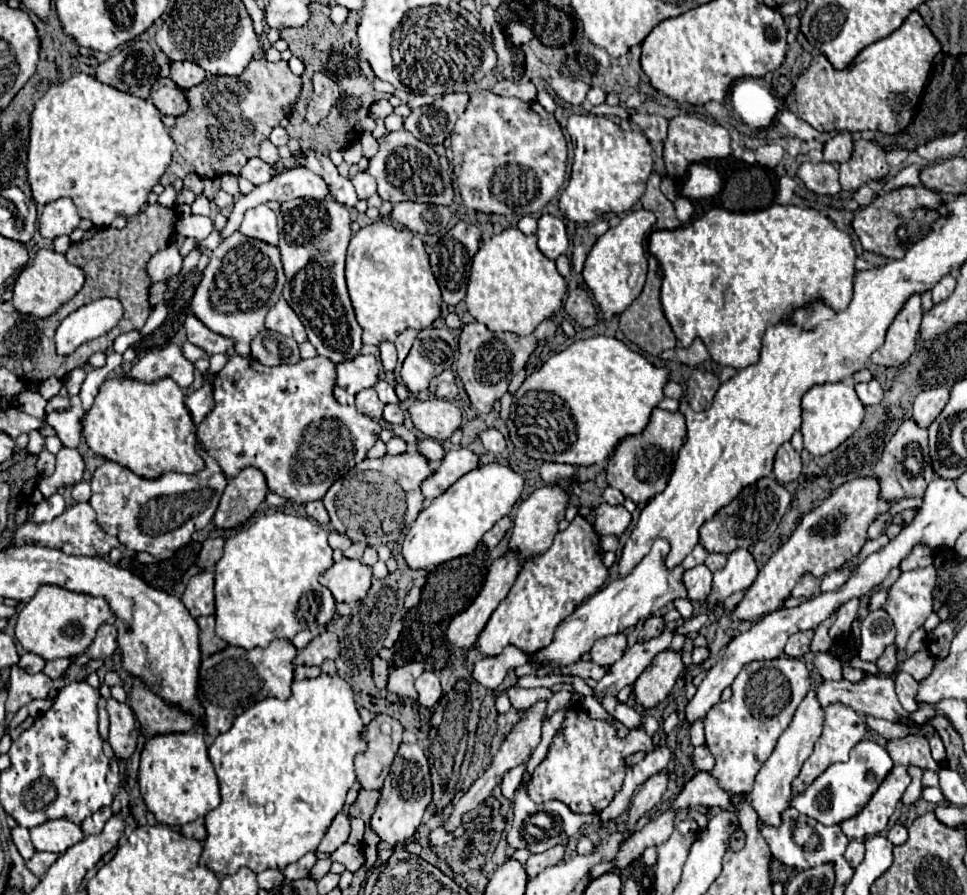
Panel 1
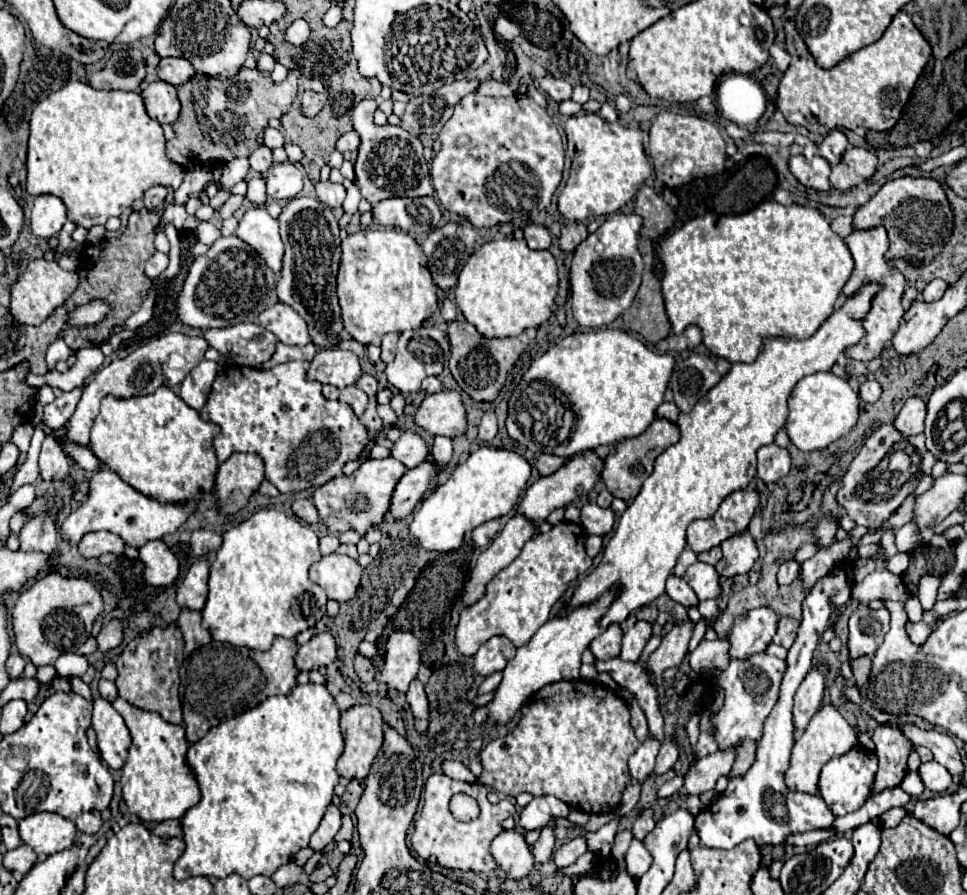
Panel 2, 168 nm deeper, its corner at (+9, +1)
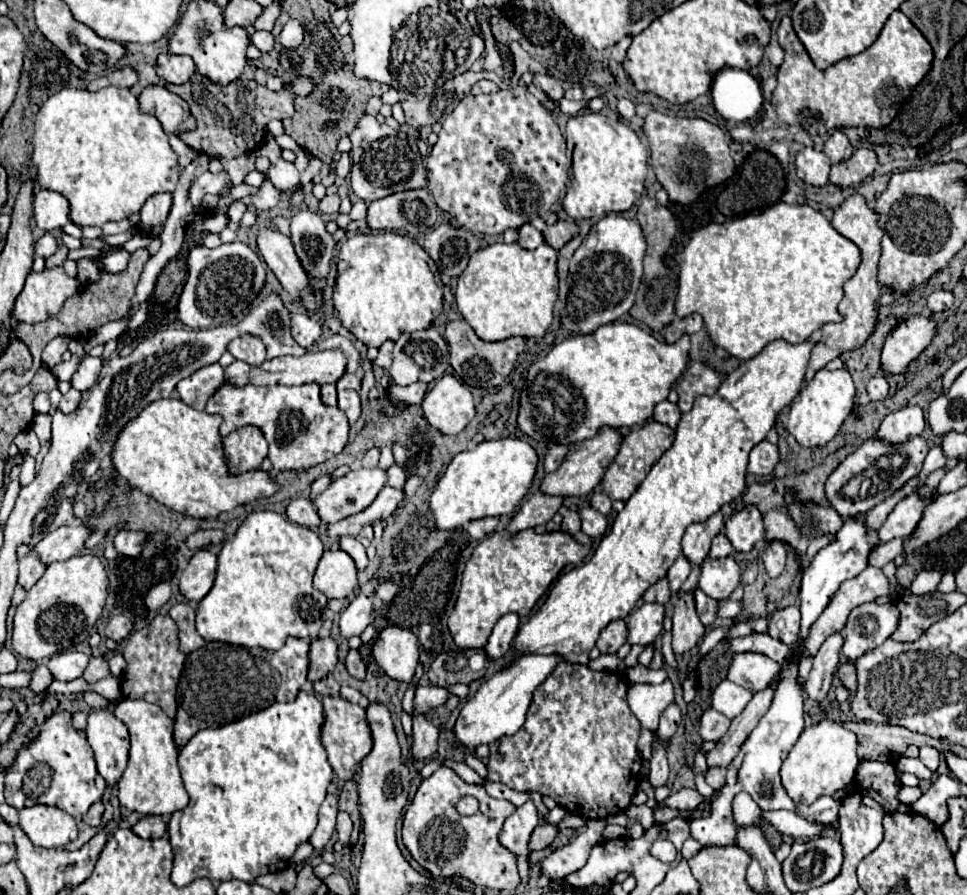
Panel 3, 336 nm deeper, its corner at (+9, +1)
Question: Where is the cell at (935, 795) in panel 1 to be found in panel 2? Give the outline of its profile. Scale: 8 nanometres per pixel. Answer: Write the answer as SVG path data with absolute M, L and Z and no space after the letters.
M909 771L907 775L905 775L905 779L901 781L901 785L899 785L905 793L909 793L911 797L917 797L917 795L921 795L923 793L923 781L921 781L921 777L915 773L915 771Z

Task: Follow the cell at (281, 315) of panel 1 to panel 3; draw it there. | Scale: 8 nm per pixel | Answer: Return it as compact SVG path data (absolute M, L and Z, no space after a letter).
M291 311L291 335L301 347L311 349L321 337L321 325L305 311Z

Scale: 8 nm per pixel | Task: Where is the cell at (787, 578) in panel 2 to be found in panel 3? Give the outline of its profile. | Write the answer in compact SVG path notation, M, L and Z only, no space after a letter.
M771 541L769 549L765 551L763 555L763 563L765 563L765 569L769 573L769 577L779 577L785 569L785 561L787 561L787 549L781 541Z

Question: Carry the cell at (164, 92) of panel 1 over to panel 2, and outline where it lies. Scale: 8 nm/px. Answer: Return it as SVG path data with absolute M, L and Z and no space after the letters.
M155 81L155 83L149 83L141 95L143 95L147 115L151 119L159 123L169 123L169 125L177 121L181 105L173 85L165 81Z

